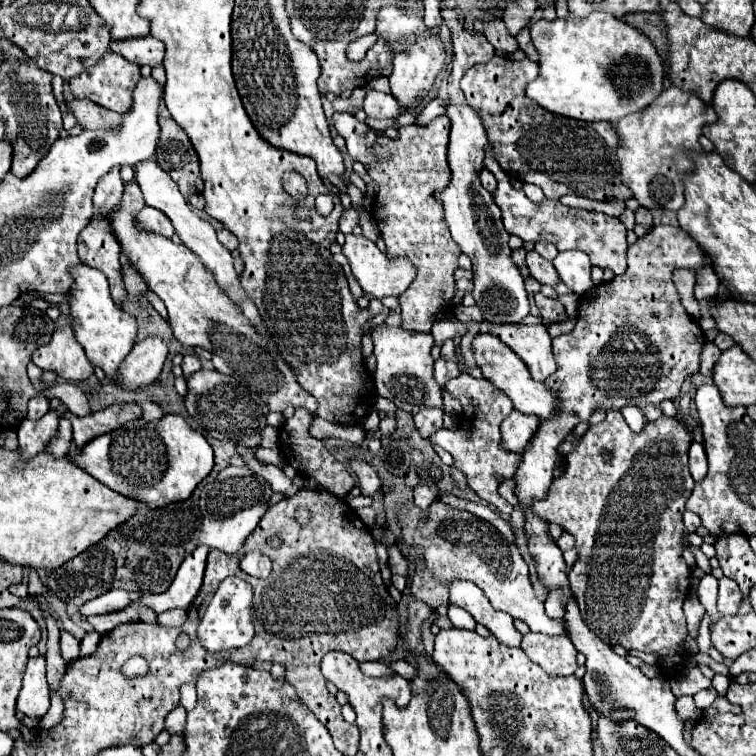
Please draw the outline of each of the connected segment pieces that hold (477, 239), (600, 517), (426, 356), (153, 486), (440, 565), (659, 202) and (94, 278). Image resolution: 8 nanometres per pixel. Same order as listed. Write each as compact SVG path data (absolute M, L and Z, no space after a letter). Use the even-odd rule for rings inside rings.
M449 103L447 117L451 119L449 135L449 167L451 183L441 193L441 203L445 207L445 221L449 225L453 241L461 251L473 261L473 297L485 321L491 323L519 323L529 315L529 299L523 287L523 277L511 261L511 249L507 245L509 233L503 229L499 207L495 205L489 191L479 183L479 173L485 167L485 145L487 135L477 111L463 103Z
M607 411L605 421L589 427L579 447L565 457L565 473L551 483L549 493L531 503L531 511L537 517L561 525L575 537L579 557L569 571L569 585L573 597L579 599L585 625L609 645L621 645L629 651L655 651L663 657L663 663L683 659L685 655L683 601L691 591L691 567L681 555L681 533L685 531L681 515L695 485L687 465L689 445L691 433L677 417L659 417L647 423L641 433L633 433L619 411ZM603 449L613 453L611 463L605 463L601 457Z
M385 323L377 325L371 333L373 339L373 355L377 357L375 367L375 391L381 397L391 399L399 409L415 413L425 407L441 407L441 387L433 379L433 337L429 333L405 331L401 327L389 327Z
M165 415L151 423L133 419L123 427L89 441L85 449L79 449L75 457L69 455L69 459L109 489L149 507L189 499L195 487L213 469L211 445L201 433L193 431L181 415Z
M439 499L431 503L427 513L427 523L419 523L421 511L415 505L407 505L401 515L403 543L407 545L407 555L415 559L413 545L425 557L425 569L415 571L411 593L415 599L421 599L429 607L437 609L439 605L449 603L447 581L449 579L467 579L481 587L489 597L491 605L499 611L509 613L513 619L521 619L529 625L531 631L547 635L567 635L567 625L563 619L547 617L543 603L537 599L533 585L529 583L529 569L519 555L517 547L505 541L505 537L487 521L477 519L467 511L453 509Z
M675 85L665 89L643 111L627 115L617 121L615 131L619 135L617 161L621 169L621 183L627 185L641 207L679 211L683 207L683 171L693 169L691 159L683 155L683 149L701 151L699 135L703 125L717 119L711 105L703 103L697 95L687 93Z
M85 265L73 267L73 279L75 285L69 291L71 295L69 305L73 315L75 337L83 345L89 361L101 367L113 383L119 383L119 365L131 353L137 339L137 319L131 313L127 313L123 307L115 305L109 293L107 277L99 269L85 267Z

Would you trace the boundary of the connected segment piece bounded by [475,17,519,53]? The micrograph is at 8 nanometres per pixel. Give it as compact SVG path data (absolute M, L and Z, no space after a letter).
M493 17L493 19L487 19L487 21L475 21L475 31L483 33L495 49L501 49L505 53L513 53L513 51L519 49L515 37L509 35L505 23L499 17Z

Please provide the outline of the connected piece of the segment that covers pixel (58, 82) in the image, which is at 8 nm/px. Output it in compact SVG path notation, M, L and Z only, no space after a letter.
M58 75L53 76L52 89L53 89L54 96L58 102L61 113L66 114L69 113L70 111L63 97L63 84L64 84L64 80L60 76Z

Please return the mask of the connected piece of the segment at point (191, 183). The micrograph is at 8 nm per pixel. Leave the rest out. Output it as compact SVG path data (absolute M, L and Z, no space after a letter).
M159 117L159 127L161 135L155 149L157 163L171 175L187 199L201 193L203 179L199 175L199 157L187 133L171 117Z

